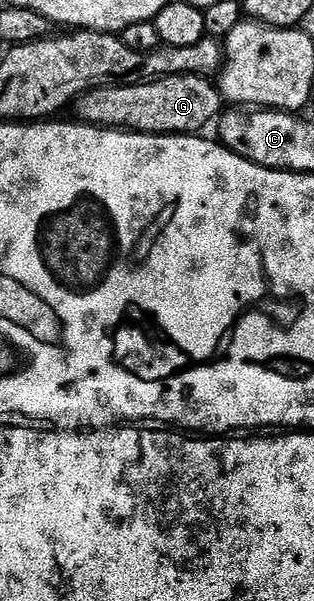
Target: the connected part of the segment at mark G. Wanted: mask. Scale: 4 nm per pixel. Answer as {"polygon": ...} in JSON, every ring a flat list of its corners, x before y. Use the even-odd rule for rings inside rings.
{"polygon":[[169,74,152,82,131,86,97,86,72,104,73,117,88,126,128,130,136,134,197,135,223,113,222,93,209,77,200,74]]}

